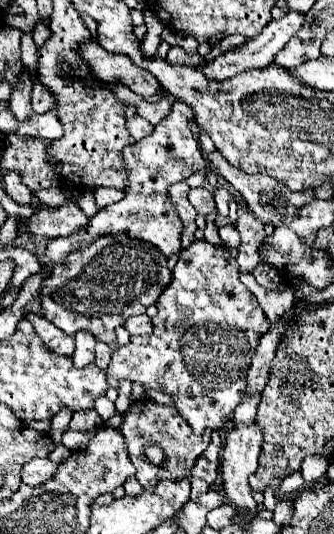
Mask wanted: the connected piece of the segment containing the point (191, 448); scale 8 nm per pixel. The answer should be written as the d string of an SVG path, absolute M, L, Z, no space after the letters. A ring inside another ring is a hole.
M136 401L124 415L124 425L120 431L126 439L128 455L136 467L136 479L142 483L144 491L152 491L162 479L178 481L182 477L190 477L192 465L210 443L210 431L204 435L194 435L190 425L174 407L158 405L154 401Z

